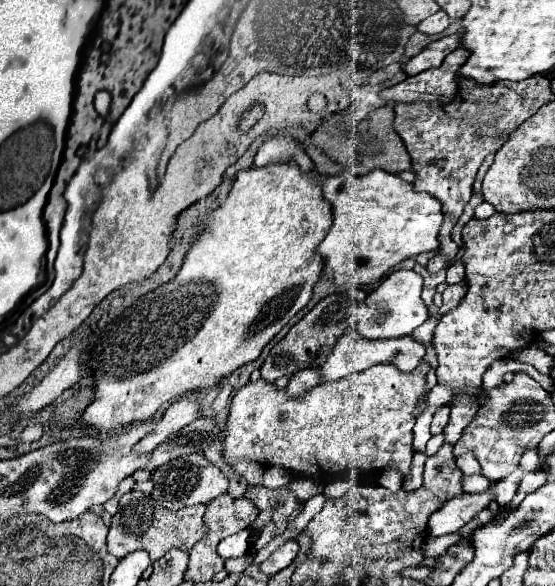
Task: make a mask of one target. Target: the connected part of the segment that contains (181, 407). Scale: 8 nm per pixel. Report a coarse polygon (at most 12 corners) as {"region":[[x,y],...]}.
{"region":[[198,392],[172,402],[156,428],[134,446],[152,452],[196,420]]}

